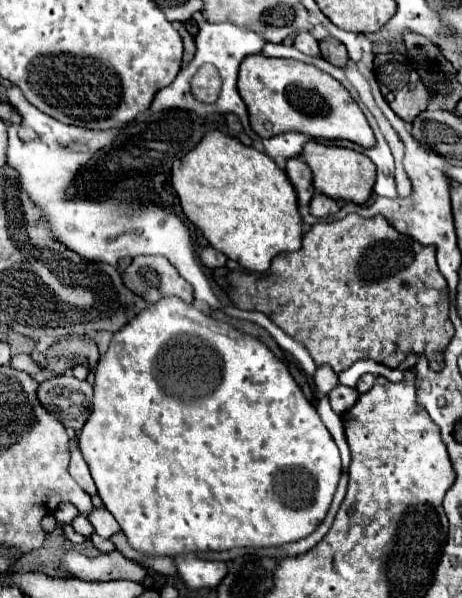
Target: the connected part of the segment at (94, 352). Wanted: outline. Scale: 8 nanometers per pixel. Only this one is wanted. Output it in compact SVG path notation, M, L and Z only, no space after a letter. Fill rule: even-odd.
M60 338L44 352L40 366L50 374L64 374L78 364L78 358L86 358L92 370L100 358L96 342L90 338Z

